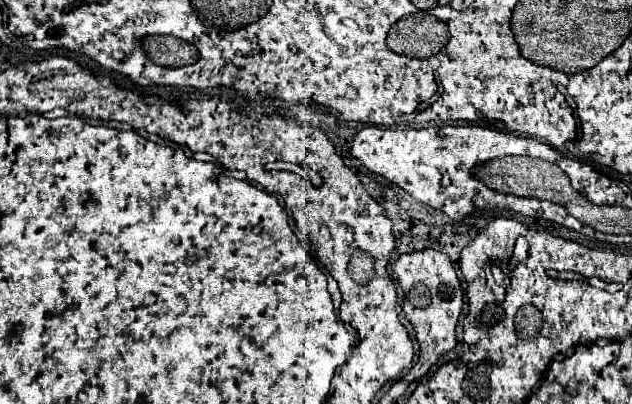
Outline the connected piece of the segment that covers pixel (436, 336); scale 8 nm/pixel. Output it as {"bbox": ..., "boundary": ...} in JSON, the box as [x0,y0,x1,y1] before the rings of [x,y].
{"bbox":[394,248,464,384],"boundary":[[[426,248],[420,252],[404,254],[400,256],[394,266],[394,274],[398,276],[398,282],[406,294],[402,310],[406,318],[412,322],[416,330],[416,340],[420,344],[420,360],[414,364],[404,377],[404,382],[410,384],[423,376],[430,370],[430,366],[442,358],[446,352],[454,350],[456,346],[456,324],[464,306],[464,292],[460,288],[460,280],[456,276],[456,270],[448,258],[448,254]]]}

